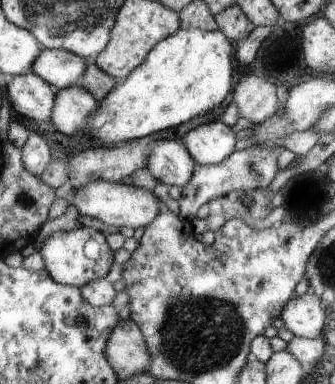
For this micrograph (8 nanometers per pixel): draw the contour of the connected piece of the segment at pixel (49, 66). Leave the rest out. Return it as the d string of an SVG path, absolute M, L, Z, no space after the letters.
M47 48L31 71L41 76L47 84L63 90L79 84L81 78L85 78L87 66L91 66L91 63L85 62L85 58L77 54Z

